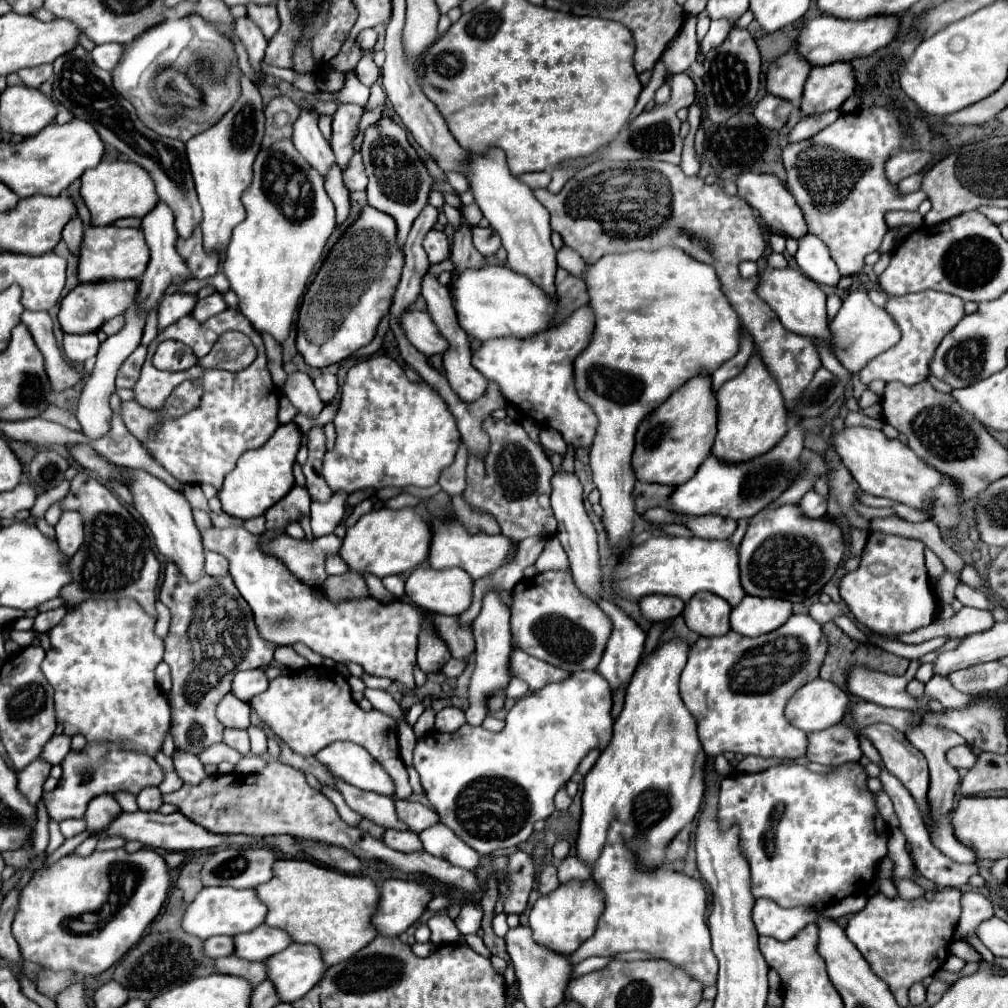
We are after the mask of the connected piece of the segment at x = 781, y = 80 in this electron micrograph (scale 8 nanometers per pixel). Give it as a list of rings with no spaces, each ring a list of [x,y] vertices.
[[[789,51],[771,63],[771,67],[767,69],[765,87],[771,95],[797,105],[801,99],[807,73],[809,73],[807,61],[803,61],[797,53]]]

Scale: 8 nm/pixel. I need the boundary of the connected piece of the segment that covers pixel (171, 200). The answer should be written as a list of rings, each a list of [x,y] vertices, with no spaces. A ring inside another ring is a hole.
[[[81,45],[73,47],[67,55],[57,57],[53,61],[53,71],[55,71],[53,99],[59,105],[63,105],[69,113],[73,113],[75,119],[89,121],[93,129],[99,133],[99,137],[105,141],[105,145],[119,149],[119,153],[127,155],[129,161],[143,165],[143,169],[151,175],[155,183],[159,199],[173,209],[179,237],[183,239],[191,237],[197,223],[201,223],[201,205],[197,201],[195,185],[191,179],[191,171],[185,155],[185,143],[177,139],[163,139],[155,131],[147,129],[135,115],[133,105],[115,91],[111,73],[99,69],[93,63],[89,51],[85,51]]]

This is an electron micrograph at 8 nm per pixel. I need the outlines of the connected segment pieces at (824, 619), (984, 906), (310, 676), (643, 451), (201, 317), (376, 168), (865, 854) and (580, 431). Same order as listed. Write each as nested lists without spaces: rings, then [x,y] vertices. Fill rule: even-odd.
[[[831,601],[831,603],[815,603],[815,605],[811,605],[811,613],[809,613],[817,623],[821,623],[821,625],[825,625],[825,623],[833,623],[837,617],[841,617],[843,615],[843,611],[841,611],[841,605],[839,603],[835,603],[835,601]]]
[[[971,891],[963,895],[962,912],[957,925],[957,931],[960,932],[961,940],[967,941],[968,934],[973,934],[977,927],[994,915],[993,903],[991,899]]]
[[[308,665],[297,673],[279,675],[273,681],[269,681],[267,691],[255,695],[249,701],[249,705],[257,713],[257,717],[279,739],[283,739],[295,753],[299,753],[303,757],[315,755],[319,749],[323,749],[335,741],[351,741],[355,745],[361,745],[375,757],[375,761],[393,779],[395,795],[399,799],[407,799],[411,795],[411,785],[409,785],[409,777],[407,777],[405,765],[399,755],[395,719],[391,719],[389,715],[385,715],[377,709],[373,709],[369,713],[363,711],[349,693],[351,693],[351,687],[337,669],[331,669],[325,665]],[[391,735],[393,735],[395,751],[389,743]]]
[[[705,375],[693,377],[677,389],[659,409],[647,415],[647,421],[639,425],[637,445],[633,451],[633,473],[637,481],[659,485],[681,485],[695,475],[695,469],[705,461],[715,439],[715,395],[711,393],[711,381]]]
[[[213,293],[213,295],[197,301],[197,305],[193,309],[193,317],[197,321],[205,321],[205,319],[209,319],[209,317],[213,317],[213,315],[225,311],[225,309],[227,309],[227,303],[225,303],[223,295],[221,293]]]
[[[381,117],[377,123],[373,123],[365,129],[361,155],[363,155],[365,173],[367,173],[367,179],[369,179],[367,201],[369,201],[371,207],[395,217],[395,221],[397,221],[397,241],[399,241],[399,245],[403,245],[415,217],[427,205],[427,197],[429,197],[429,191],[431,191],[431,185],[433,185],[433,177],[429,175],[425,163],[419,159],[417,151],[407,141],[405,127],[401,127],[391,117]]]
[[[849,761],[849,763],[843,763],[839,767],[833,767],[829,773],[813,773],[803,765],[789,765],[789,767],[777,765],[777,767],[769,767],[767,771],[761,771],[761,773],[735,773],[735,775],[729,775],[729,777],[725,777],[721,781],[717,823],[719,823],[721,831],[727,831],[731,827],[739,827],[739,849],[747,857],[749,867],[751,867],[751,893],[753,893],[753,897],[755,899],[759,899],[759,897],[773,899],[781,907],[795,907],[795,905],[807,905],[809,907],[819,899],[821,901],[841,901],[841,899],[845,899],[849,895],[863,893],[875,881],[877,865],[887,855],[887,841],[889,841],[889,831],[891,831],[889,825],[879,815],[875,793],[871,793],[869,787],[867,787],[865,767],[861,763],[857,763],[857,761]]]
[[[589,305],[579,307],[563,325],[543,331],[529,339],[491,339],[481,345],[473,355],[473,367],[487,379],[499,383],[505,399],[515,405],[523,415],[533,417],[543,427],[557,429],[567,445],[575,449],[589,447],[595,437],[595,413],[583,403],[575,389],[573,361],[591,343],[595,329],[593,309]]]

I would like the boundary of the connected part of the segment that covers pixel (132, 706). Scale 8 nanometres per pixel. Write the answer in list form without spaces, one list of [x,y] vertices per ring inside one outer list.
[[[131,597],[87,599],[67,609],[63,621],[49,631],[51,649],[41,665],[55,689],[55,713],[67,735],[81,733],[87,741],[119,741],[129,749],[155,755],[169,731],[169,703],[155,681],[155,667],[163,661],[163,639],[153,633],[155,619]]]

